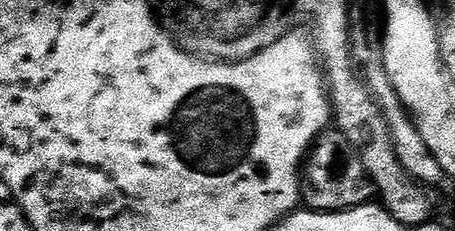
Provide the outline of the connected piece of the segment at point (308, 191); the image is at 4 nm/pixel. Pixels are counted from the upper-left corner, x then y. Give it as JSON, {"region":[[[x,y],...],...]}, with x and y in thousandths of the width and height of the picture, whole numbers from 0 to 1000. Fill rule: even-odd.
{"region":[[[741,563],[705,571],[668,697],[670,896],[686,918],[763,918],[767,900],[815,879],[824,848],[822,779],[791,667],[763,628],[760,584]]]}

